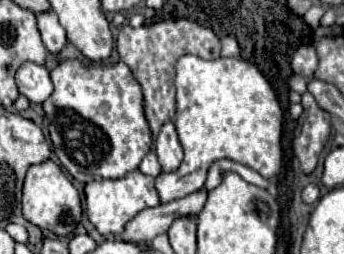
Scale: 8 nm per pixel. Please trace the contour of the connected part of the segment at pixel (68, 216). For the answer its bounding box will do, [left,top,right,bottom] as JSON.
[22,160,82,236]

